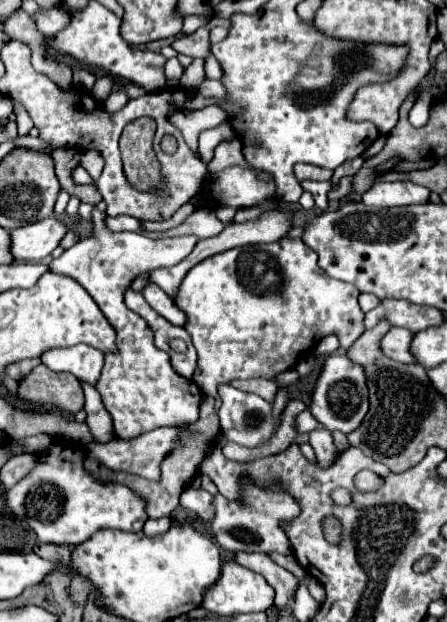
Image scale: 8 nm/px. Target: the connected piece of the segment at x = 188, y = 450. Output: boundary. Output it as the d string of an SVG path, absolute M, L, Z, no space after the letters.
M205 398L205 400L201 402L201 418L199 418L195 424L187 424L187 426L181 426L181 428L183 428L183 430L187 428L189 434L183 434L183 436L181 436L183 446L177 448L175 452L171 452L171 454L163 460L163 464L161 464L161 482L157 482L157 484L153 484L153 482L149 482L149 480L143 480L143 478L139 478L139 476L129 476L129 478L127 478L127 476L117 476L117 472L107 470L103 464L99 464L99 462L93 460L93 458L85 458L85 468L87 468L87 472L89 472L95 480L99 480L99 482L123 484L123 486L131 488L135 494L139 494L141 498L145 498L149 518L169 516L169 514L177 508L177 504L179 504L179 494L183 492L183 488L187 488L187 486L191 484L193 476L197 474L197 464L205 458L207 450L217 444L217 434L219 434L221 428L219 428L219 418L217 418L213 400Z

